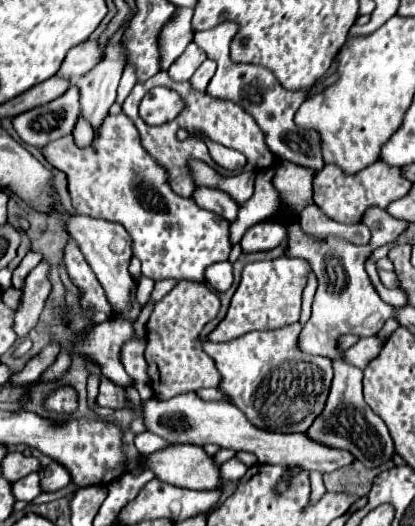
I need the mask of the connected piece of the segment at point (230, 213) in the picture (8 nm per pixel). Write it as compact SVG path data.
M199 187L195 189L195 203L207 211L213 211L221 217L225 217L227 221L235 221L239 205L221 189L209 189L209 187Z

